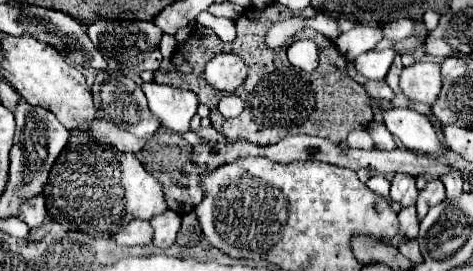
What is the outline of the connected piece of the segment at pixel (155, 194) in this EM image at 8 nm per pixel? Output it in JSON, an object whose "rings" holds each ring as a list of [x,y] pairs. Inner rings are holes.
{"rings":[[[78,130],[56,158],[44,198],[48,202],[48,214],[56,222],[62,222],[68,230],[74,226],[74,230],[82,230],[92,238],[112,238],[132,218],[150,220],[168,208],[160,182],[146,172],[134,154],[104,146]]]}

